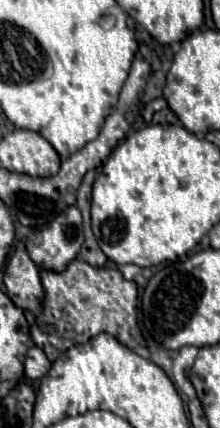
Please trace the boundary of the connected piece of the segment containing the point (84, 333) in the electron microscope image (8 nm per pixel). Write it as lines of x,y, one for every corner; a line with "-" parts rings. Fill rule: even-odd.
73,260
61,274
41,270
41,282
45,288
45,310
41,312
41,322
35,322
31,328
31,340
45,350
51,362
69,346
85,344
101,332
115,336
129,348
147,348
137,326
135,282
125,280
119,268
93,268
83,260

